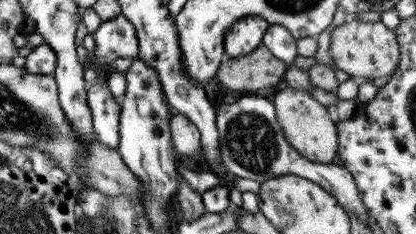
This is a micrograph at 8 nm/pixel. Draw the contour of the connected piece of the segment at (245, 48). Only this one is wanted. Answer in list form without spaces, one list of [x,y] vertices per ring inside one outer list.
[[[245,17],[238,20],[225,35],[225,55],[237,58],[253,52],[262,44],[269,25],[267,19],[261,17]]]

